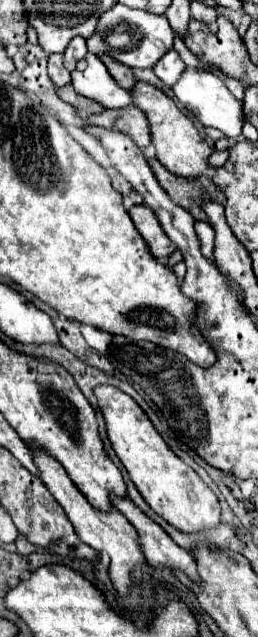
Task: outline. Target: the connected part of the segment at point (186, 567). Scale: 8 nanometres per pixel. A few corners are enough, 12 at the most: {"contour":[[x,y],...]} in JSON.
{"contour":[[128,497],[114,507],[136,527],[150,565],[200,581],[194,557]]}

